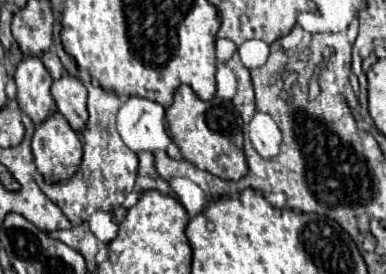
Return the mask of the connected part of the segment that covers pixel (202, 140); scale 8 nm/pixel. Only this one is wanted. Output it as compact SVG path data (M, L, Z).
M181 86L175 92L173 104L165 112L171 140L179 146L183 158L221 180L241 180L249 168L243 154L243 132L241 118L235 110L233 102L221 100L215 96L213 100L201 100L189 86Z

